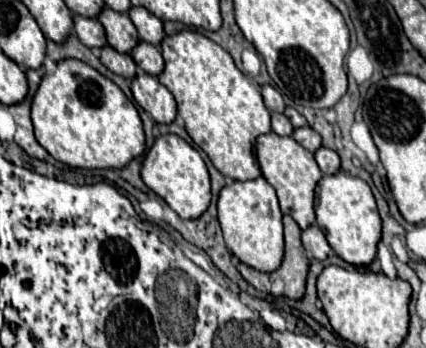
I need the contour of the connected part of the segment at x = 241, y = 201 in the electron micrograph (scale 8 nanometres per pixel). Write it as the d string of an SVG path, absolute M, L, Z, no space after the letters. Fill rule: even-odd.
M263 179L231 181L227 183L217 199L217 217L223 229L229 251L245 265L259 271L275 271L283 259L283 223L281 209L277 205L275 189Z

